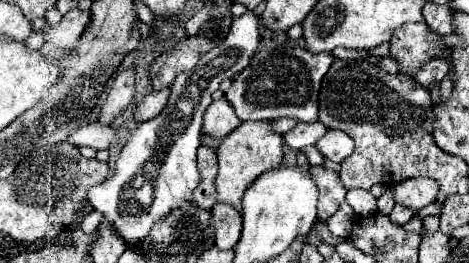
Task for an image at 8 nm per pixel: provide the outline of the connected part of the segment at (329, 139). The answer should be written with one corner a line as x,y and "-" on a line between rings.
327,130
325,136
315,146
325,158
333,162
343,162
347,156
353,154
353,148
355,148
353,138
343,130

